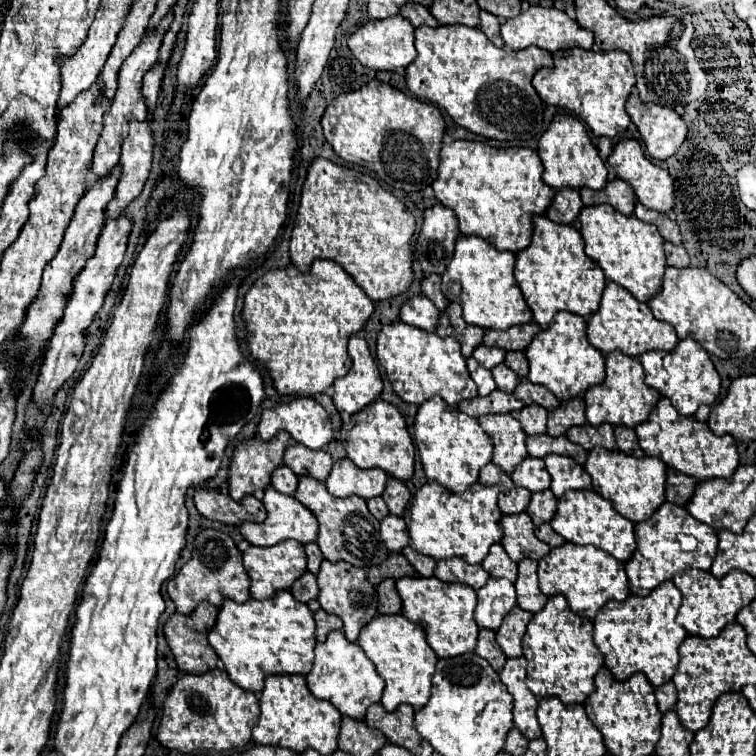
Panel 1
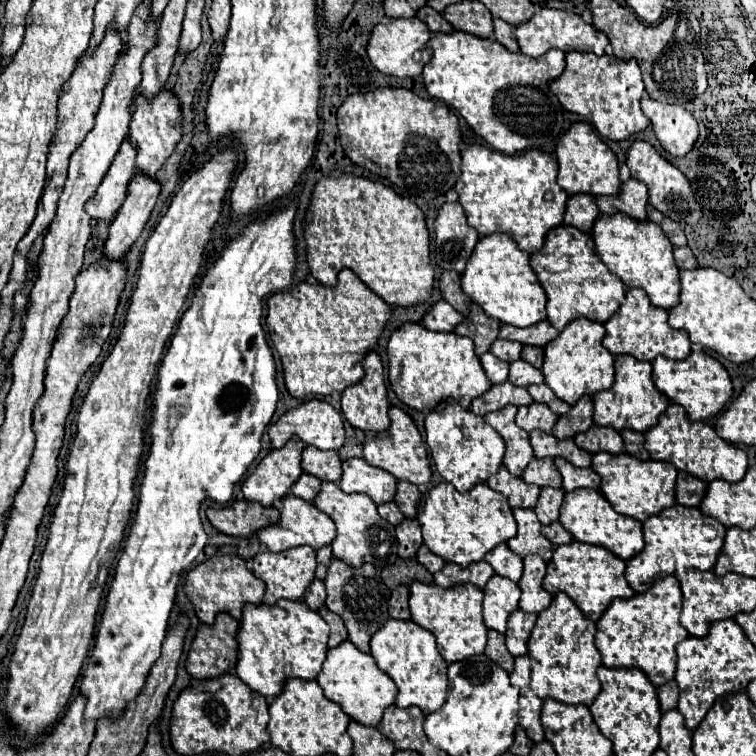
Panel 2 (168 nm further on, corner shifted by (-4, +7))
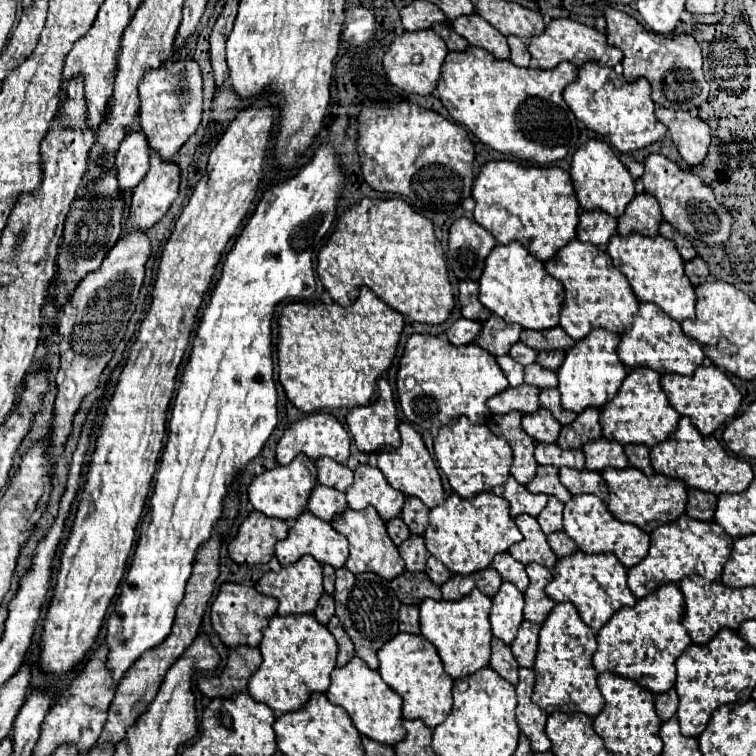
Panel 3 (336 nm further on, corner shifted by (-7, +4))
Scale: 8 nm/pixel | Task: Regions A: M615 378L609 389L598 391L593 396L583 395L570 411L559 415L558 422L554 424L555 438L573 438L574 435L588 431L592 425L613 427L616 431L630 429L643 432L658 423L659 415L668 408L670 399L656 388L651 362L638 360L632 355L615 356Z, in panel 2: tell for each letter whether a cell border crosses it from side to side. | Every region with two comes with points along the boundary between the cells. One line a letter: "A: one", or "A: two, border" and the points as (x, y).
A: two, border (593, 396), (592, 419), (595, 424)

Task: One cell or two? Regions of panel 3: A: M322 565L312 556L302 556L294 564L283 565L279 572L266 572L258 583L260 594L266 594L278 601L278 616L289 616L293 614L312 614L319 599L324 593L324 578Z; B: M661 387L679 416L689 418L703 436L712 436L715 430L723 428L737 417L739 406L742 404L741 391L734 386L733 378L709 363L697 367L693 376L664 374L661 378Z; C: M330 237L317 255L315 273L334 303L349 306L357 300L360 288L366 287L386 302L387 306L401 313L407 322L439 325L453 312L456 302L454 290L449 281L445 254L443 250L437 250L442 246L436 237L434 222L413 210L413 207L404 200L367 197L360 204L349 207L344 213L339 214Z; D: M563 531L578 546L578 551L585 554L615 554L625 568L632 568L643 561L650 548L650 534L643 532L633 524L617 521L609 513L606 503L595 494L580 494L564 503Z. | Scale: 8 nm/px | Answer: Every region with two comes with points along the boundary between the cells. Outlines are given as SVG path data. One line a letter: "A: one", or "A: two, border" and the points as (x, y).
A: one
B: one
C: one
D: one

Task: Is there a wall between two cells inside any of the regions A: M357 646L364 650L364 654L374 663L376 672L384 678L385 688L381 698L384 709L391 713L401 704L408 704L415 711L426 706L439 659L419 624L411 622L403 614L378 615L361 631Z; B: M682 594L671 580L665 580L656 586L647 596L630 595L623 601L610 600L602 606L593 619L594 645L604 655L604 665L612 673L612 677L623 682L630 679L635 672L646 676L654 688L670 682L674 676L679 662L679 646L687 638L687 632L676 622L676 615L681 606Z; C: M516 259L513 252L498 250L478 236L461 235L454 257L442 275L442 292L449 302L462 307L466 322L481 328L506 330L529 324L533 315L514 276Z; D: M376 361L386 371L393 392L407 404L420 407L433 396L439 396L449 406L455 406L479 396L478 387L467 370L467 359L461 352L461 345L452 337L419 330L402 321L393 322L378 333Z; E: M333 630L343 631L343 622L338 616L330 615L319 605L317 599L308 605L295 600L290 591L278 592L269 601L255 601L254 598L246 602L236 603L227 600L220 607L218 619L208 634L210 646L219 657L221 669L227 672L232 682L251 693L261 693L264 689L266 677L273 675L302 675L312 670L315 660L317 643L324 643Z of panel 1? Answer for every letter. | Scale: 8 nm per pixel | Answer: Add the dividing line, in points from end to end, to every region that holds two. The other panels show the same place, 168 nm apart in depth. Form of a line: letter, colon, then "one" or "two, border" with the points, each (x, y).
A: one
B: one
C: one
D: one
E: two, border (308, 605), (307, 608), (315, 623), (314, 634), (317, 642)

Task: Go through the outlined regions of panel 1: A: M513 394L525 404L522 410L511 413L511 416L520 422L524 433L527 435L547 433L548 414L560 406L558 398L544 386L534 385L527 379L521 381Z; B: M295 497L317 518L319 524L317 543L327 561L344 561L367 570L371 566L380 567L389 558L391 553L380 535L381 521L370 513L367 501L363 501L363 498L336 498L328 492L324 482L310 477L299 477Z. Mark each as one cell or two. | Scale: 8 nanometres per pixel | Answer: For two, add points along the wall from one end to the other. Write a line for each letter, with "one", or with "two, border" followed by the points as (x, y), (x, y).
A: two, border (525, 405), (537, 403), (548, 411)
B: one

